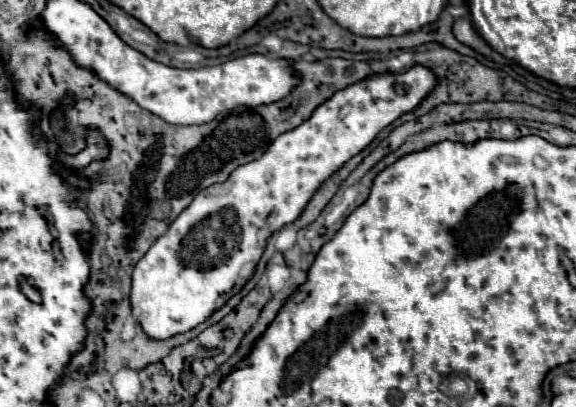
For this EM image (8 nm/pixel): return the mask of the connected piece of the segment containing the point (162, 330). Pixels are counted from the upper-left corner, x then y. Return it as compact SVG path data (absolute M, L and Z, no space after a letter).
M416 65L406 73L384 73L370 77L370 81L362 81L362 85L350 85L350 89L334 93L334 97L330 97L326 105L320 105L298 129L278 137L258 161L238 167L222 185L212 185L198 193L198 197L176 217L168 233L156 239L132 271L130 303L142 331L150 339L170 339L204 323L252 277L270 235L296 221L316 189L346 161L364 151L384 127L394 123L402 113L412 111L426 93L430 93L430 85L434 85L434 73L430 73L430 69L422 69L422 65Z

